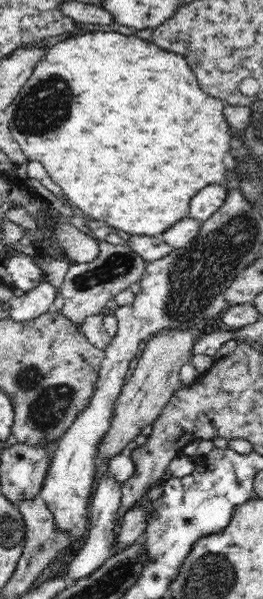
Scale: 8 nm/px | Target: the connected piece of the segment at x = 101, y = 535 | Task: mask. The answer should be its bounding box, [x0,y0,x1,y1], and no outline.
[66,473,121,583]

